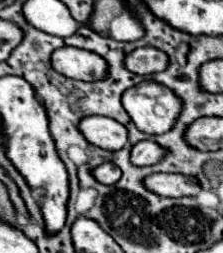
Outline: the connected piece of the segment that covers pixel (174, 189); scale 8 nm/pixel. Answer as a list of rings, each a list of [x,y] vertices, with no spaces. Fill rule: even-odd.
[[[153,173],[145,179],[145,187],[163,197],[185,197],[201,193],[199,181],[181,173]]]

